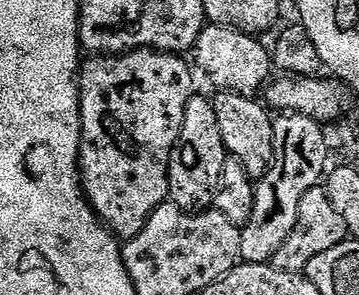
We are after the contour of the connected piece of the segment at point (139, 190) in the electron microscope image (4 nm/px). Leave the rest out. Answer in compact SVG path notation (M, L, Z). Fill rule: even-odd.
M137 48L122 54L95 54L82 61L79 70L79 109L81 110L81 126L83 137L79 147L79 179L83 181L83 195L87 197L91 208L98 214L99 219L119 238L130 238L141 234L147 219L162 204L168 203L169 197L169 158L177 138L181 134L181 126L185 122L185 106L191 101L191 68L186 64L182 55L173 52L157 52L154 48Z

